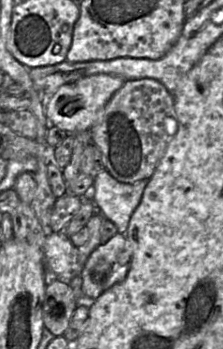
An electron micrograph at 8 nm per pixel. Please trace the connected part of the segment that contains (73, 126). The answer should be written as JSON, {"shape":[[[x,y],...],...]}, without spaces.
{"shape":[[[94,74],[60,86],[50,97],[46,98],[45,116],[50,123],[68,133],[76,134],[90,130],[99,120],[106,104],[126,80],[114,74]]]}

